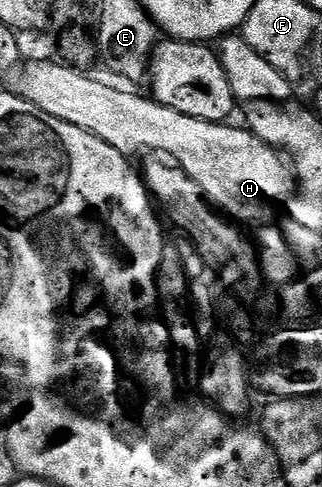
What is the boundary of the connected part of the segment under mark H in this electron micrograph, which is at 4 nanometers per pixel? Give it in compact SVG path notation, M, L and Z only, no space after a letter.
M27 60L16 73L16 95L43 110L43 114L51 114L51 118L71 122L71 126L95 134L95 138L107 142L107 146L115 146L127 157L136 157L136 152L141 152L168 158L205 191L226 217L237 222L265 222L276 200L285 202L294 195L295 172L286 157L248 128L232 128L229 122L212 124L179 114L179 110L171 110L148 95L136 96L113 84L92 80L81 73L84 71L80 67L65 62Z

